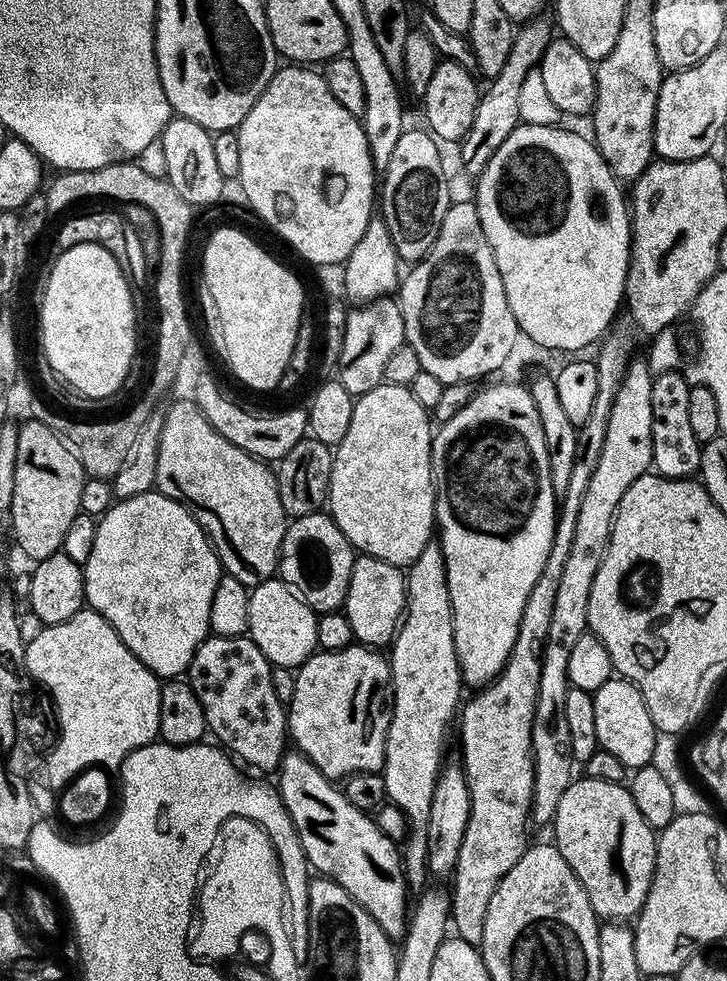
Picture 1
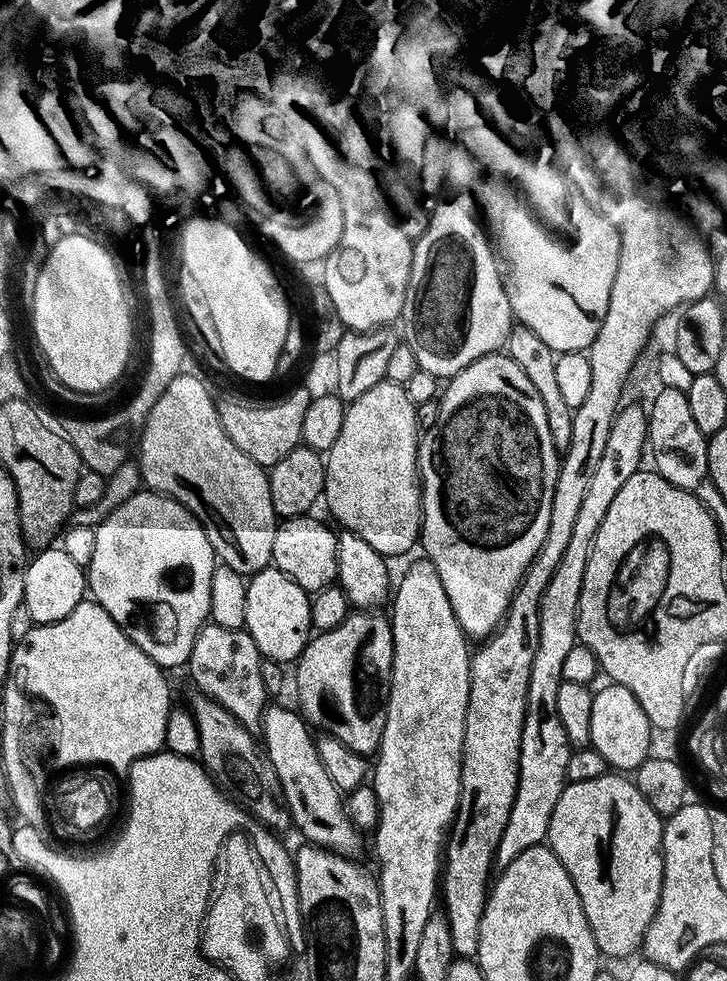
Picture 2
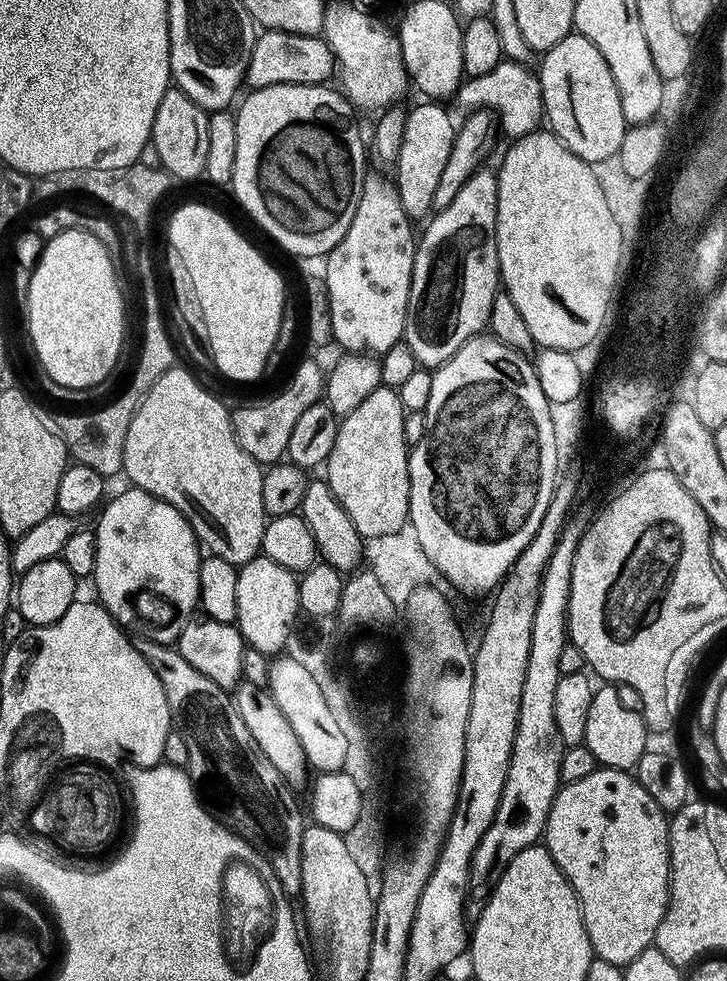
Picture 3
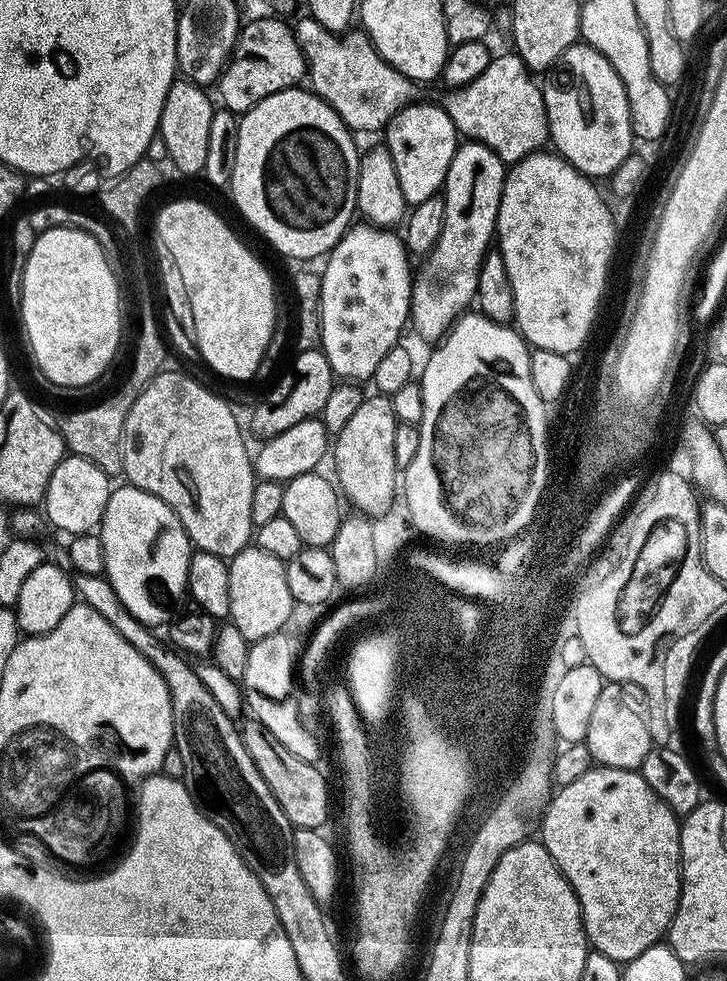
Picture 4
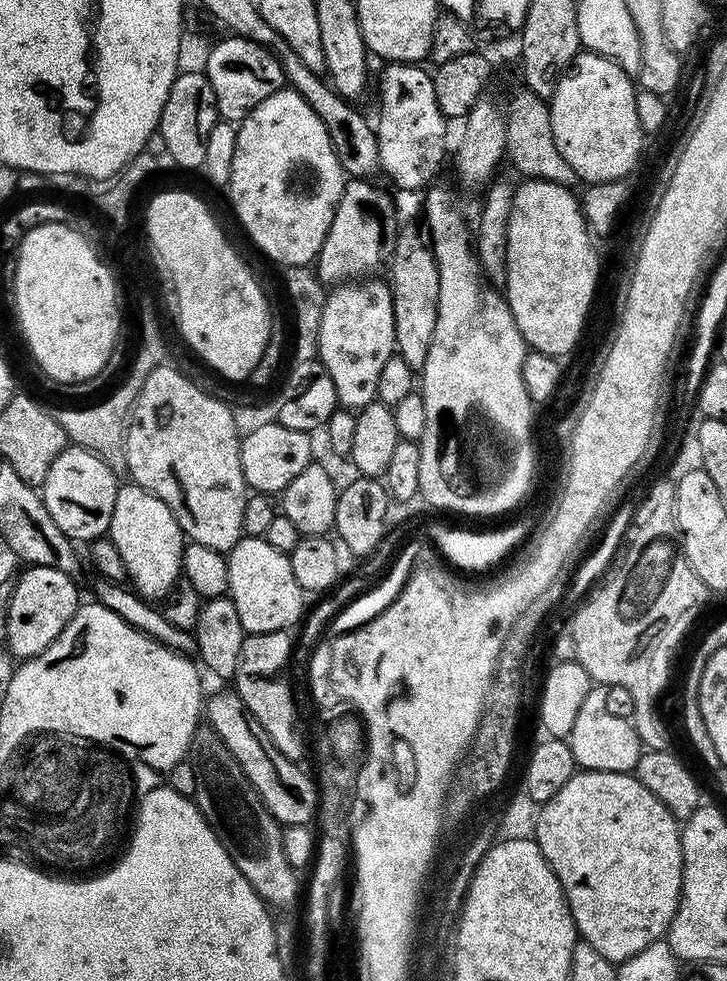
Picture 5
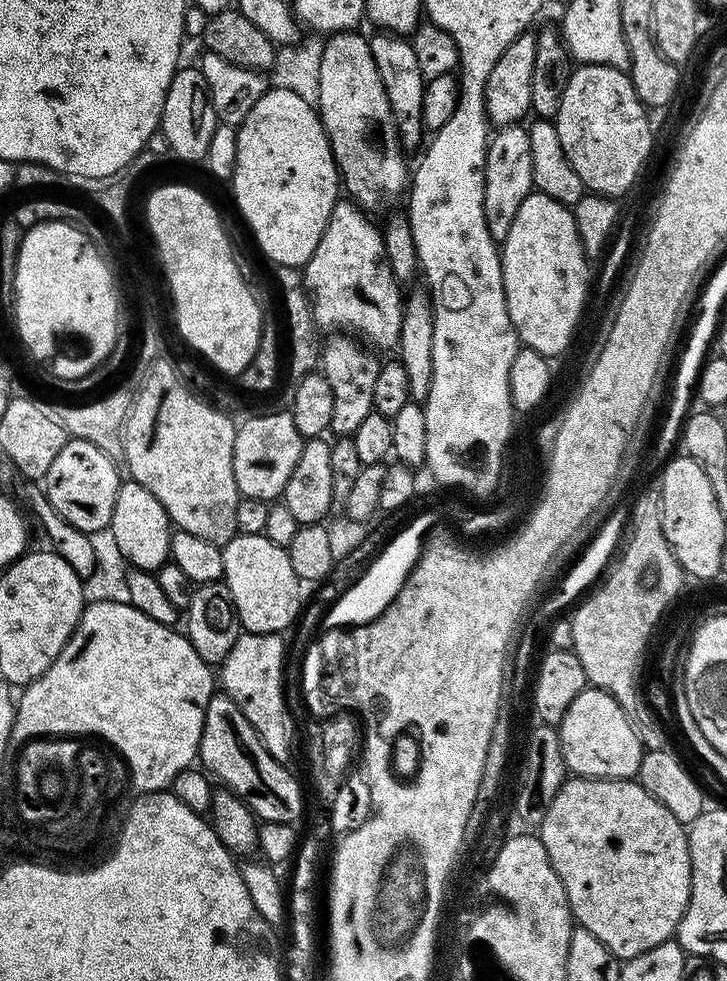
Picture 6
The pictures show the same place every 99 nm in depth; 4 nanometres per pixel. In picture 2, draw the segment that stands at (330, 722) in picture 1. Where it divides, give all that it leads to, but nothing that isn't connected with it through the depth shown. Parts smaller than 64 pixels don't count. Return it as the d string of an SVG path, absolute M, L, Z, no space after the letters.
M364 610L349 611L348 616L342 622L342 626L338 626L329 632L316 632L309 639L308 644L302 650L299 660L295 661L296 668L296 696L300 699L299 711L302 713L304 720L309 725L321 724L327 735L333 736L335 740L340 740L350 750L360 753L361 756L368 758L373 755L380 747L380 739L382 738L382 730L386 726L386 710L388 709L388 686L392 682L392 663L394 662L394 642L392 641L392 625L389 617L376 616L380 614L369 614Z

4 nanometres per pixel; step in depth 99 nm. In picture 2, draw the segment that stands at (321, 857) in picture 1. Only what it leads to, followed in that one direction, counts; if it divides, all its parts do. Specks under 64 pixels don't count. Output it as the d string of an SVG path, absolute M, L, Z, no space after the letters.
M274 702L265 707L260 730L264 732L262 744L282 786L293 827L304 836L302 838L341 855L349 855L350 850L358 849L361 835L348 816L343 795L330 781L307 721L295 709L292 711Z

